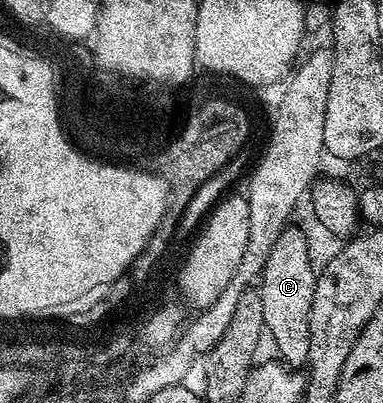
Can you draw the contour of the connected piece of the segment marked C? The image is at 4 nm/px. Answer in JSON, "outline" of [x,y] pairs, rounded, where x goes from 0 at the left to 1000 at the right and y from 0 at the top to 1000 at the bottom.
{"outline":[[[749,561],[713,605],[674,702],[674,720],[684,742],[689,809],[734,881],[728,888],[755,911],[778,916],[804,901],[812,841],[804,799],[812,792],[815,732],[822,730],[830,677],[815,658],[796,583],[768,561]]]}

